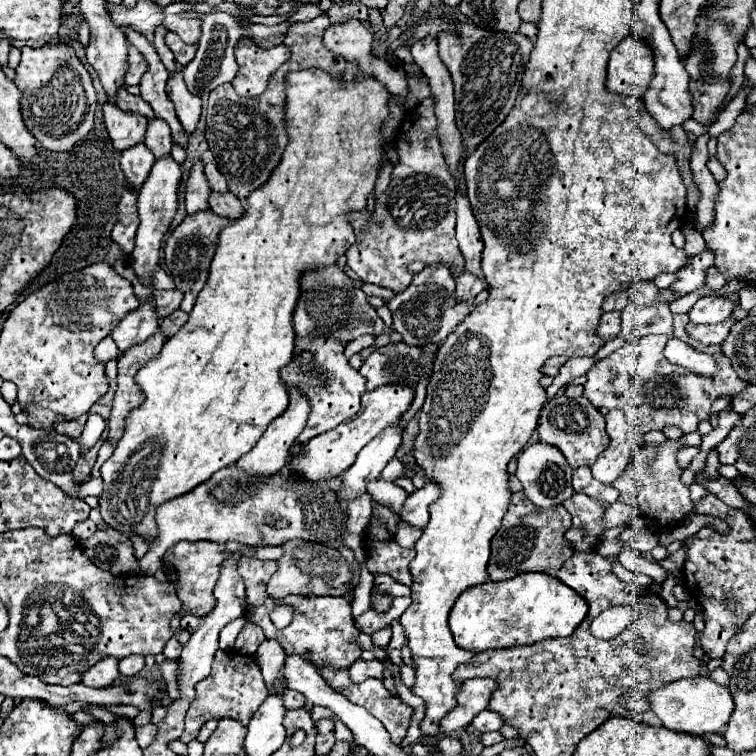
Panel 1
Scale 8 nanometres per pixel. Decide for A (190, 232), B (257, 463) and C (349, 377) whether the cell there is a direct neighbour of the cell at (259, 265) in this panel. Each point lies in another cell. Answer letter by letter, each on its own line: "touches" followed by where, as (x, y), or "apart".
A: touches (209, 266)
B: touches (267, 426)
C: touches (289, 363)

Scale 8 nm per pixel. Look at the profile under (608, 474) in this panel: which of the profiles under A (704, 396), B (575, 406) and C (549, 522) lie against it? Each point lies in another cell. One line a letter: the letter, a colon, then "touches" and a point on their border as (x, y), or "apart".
A: touches (627, 422)
B: touches (608, 441)
C: apart

